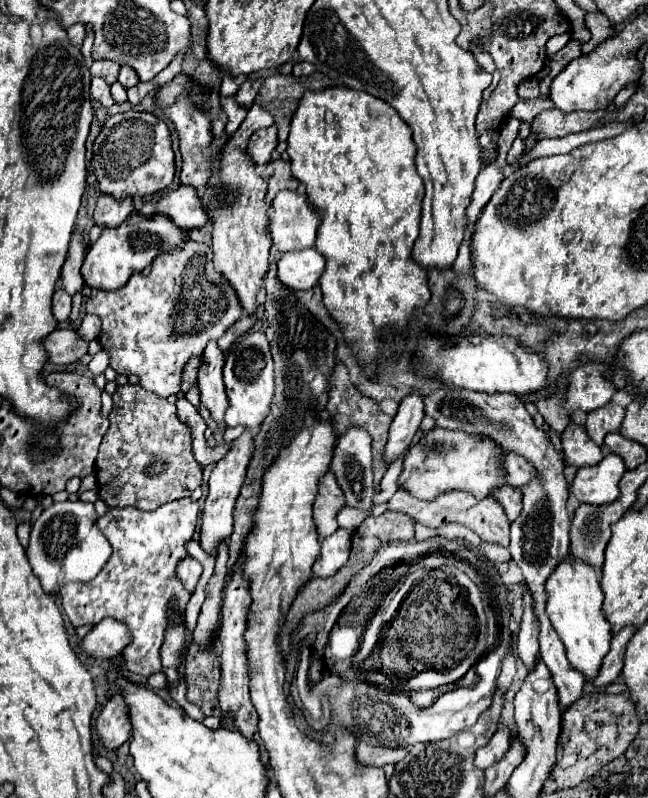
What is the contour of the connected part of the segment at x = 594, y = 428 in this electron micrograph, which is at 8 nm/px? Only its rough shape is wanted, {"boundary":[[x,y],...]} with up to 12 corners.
{"boundary":[[608,402],[588,414],[586,432],[602,446],[620,430],[624,408]]}

